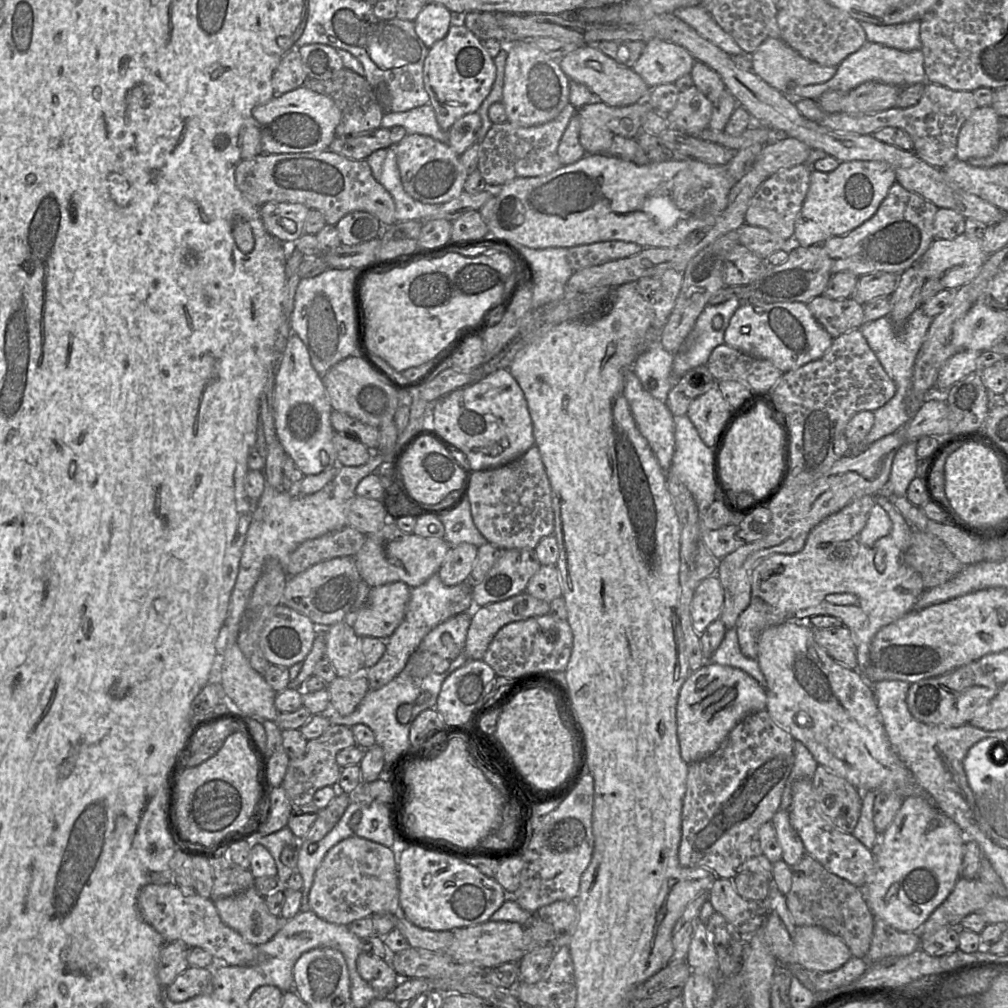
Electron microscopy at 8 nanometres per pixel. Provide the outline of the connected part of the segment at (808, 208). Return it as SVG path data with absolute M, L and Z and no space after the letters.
M854 160L840 162L837 168L830 172L821 172L812 169L809 188L795 222L794 244L808 247L822 244L831 237L849 233L876 213L894 183L896 183L895 171L886 162Z

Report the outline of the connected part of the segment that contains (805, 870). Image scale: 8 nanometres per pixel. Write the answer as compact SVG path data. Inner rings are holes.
M808 853L791 870L792 886L786 902L795 925L820 926L840 937L852 956L865 958L873 936L874 915L867 905L864 890L831 873Z

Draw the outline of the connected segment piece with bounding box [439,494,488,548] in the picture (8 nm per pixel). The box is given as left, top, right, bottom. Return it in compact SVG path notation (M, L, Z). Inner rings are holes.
M469 494L454 509L439 517L444 526L444 537L450 546L469 543L480 547L488 541L476 528L469 502Z

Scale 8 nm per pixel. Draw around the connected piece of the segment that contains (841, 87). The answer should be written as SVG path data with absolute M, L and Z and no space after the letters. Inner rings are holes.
M866 41L861 48L853 52L837 66L832 78L820 84L790 85L785 94L791 98L806 98L817 100L824 92L849 92L867 81L877 81L903 88L926 81L924 55L922 50L902 51L879 43Z

